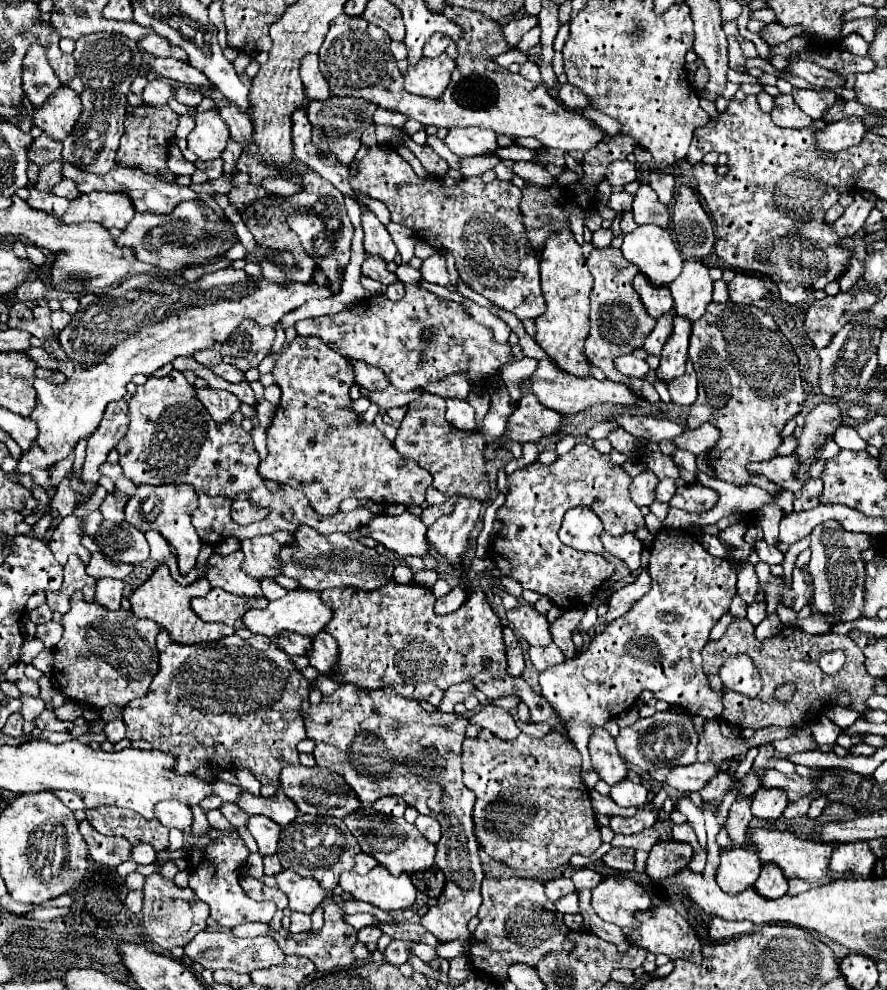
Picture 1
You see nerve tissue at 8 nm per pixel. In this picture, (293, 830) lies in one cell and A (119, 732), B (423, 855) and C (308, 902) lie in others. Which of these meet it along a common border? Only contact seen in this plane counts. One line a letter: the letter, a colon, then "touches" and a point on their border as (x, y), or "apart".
A: apart
B: touches (353, 834)
C: touches (307, 876)

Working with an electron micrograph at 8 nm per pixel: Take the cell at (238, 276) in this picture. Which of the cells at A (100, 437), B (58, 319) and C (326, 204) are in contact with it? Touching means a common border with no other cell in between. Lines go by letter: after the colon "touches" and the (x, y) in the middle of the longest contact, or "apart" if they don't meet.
A: touches (102, 416)
B: touches (68, 323)
C: touches (330, 288)

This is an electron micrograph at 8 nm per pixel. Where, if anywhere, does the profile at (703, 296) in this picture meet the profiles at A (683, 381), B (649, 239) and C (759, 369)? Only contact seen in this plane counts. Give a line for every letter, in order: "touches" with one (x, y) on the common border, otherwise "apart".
A: apart
B: touches (678, 274)
C: touches (702, 314)

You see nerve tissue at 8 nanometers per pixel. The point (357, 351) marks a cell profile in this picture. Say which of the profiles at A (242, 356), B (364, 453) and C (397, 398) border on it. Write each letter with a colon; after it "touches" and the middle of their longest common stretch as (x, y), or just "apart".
A: apart
B: touches (328, 345)
C: touches (405, 391)

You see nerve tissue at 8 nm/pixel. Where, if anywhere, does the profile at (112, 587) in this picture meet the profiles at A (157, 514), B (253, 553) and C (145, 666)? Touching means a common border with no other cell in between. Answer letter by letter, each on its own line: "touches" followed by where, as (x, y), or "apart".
A: apart
B: apart
C: touches (106, 606)

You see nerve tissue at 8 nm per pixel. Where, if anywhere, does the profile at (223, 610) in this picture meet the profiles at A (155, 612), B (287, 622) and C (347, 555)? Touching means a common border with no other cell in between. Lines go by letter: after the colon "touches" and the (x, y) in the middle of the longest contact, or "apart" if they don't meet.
A: touches (208, 621)
B: touches (251, 609)
C: apart

